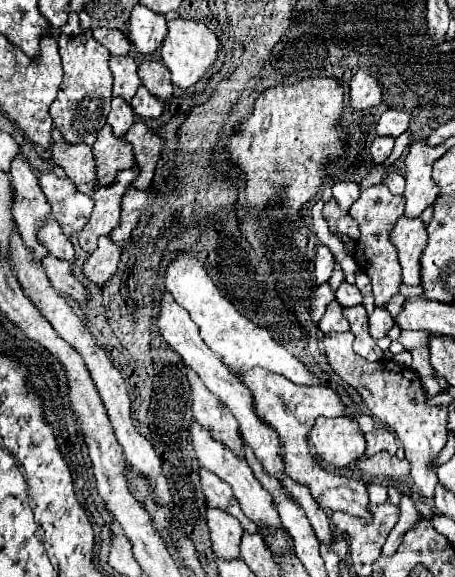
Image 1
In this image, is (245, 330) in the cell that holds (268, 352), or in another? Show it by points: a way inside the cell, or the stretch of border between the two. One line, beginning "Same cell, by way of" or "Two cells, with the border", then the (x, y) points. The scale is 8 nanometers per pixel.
Same cell, by way of (257, 342)

